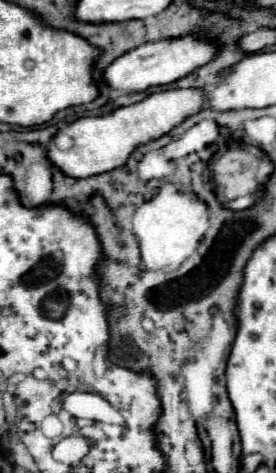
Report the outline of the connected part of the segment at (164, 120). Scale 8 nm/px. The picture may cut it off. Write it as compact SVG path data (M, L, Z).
M202 88L162 90L150 94L138 104L118 108L112 114L98 116L98 118L86 116L72 124L62 126L56 138L52 138L48 144L48 158L64 174L70 174L74 178L88 178L94 174L110 172L114 168L124 166L130 154L138 146L168 134L172 128L180 126L186 118L198 114L204 108L206 108L206 92Z

